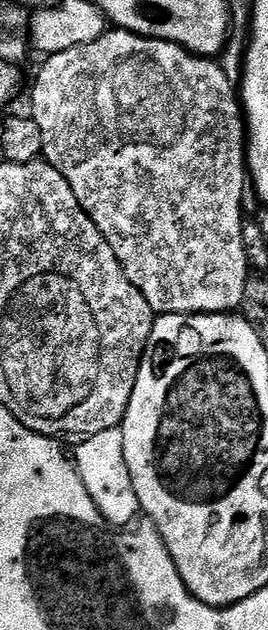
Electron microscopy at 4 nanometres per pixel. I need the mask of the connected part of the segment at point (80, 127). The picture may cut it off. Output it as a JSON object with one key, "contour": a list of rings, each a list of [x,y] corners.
{"contour":[[[123,29],[105,30],[104,35],[98,37],[98,41],[90,41],[90,45],[78,45],[74,49],[66,49],[57,55],[49,55],[43,61],[45,62],[44,68],[37,73],[36,84],[32,87],[32,111],[30,110],[30,117],[34,121],[38,121],[38,129],[42,129],[43,158],[51,167],[58,169],[58,173],[62,173],[62,177],[66,177],[66,181],[70,181],[70,189],[74,189],[74,197],[78,197],[82,209],[94,221],[94,225],[100,230],[102,237],[106,237],[110,249],[114,249],[114,257],[118,257],[118,265],[126,273],[130,285],[134,285],[134,289],[138,289],[138,293],[142,293],[142,297],[146,297],[146,301],[152,307],[153,312],[160,315],[223,315],[225,313],[239,312],[244,306],[246,281],[250,274],[250,268],[246,261],[246,249],[242,249],[242,229],[246,222],[246,216],[244,216],[246,120],[242,114],[242,103],[238,98],[237,88],[236,91],[232,88],[232,83],[228,80],[227,73],[216,64],[216,61],[203,55],[193,55],[191,51],[186,50],[184,47],[179,47],[177,43],[171,43],[165,39],[149,39],[143,35],[135,35],[132,31]]]}

